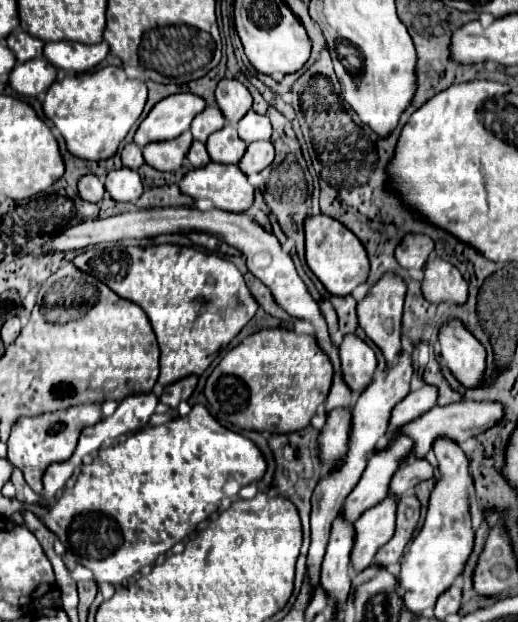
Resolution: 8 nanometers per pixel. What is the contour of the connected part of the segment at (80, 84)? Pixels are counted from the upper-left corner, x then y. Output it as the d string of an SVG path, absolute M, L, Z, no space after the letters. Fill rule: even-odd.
M106 66L102 70L94 70L94 72L82 72L82 74L74 74L74 76L66 76L62 82L54 82L48 92L46 92L46 100L44 100L44 114L46 118L50 118L54 122L54 126L60 130L60 134L66 140L68 150L84 160L106 160L110 156L116 154L120 142L126 138L126 134L130 132L130 128L134 126L134 122L140 118L144 104L148 100L148 88L146 82L140 78L128 78L124 68L118 66Z

